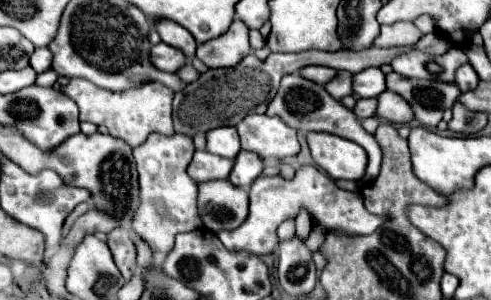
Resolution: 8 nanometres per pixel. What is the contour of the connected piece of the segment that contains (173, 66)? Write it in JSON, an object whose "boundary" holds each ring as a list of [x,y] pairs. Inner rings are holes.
{"boundary":[[[158,43],[152,47],[152,57],[150,57],[152,65],[160,71],[166,71],[166,73],[176,73],[182,65],[184,65],[184,55],[170,47],[170,45],[164,45],[164,43]]]}

